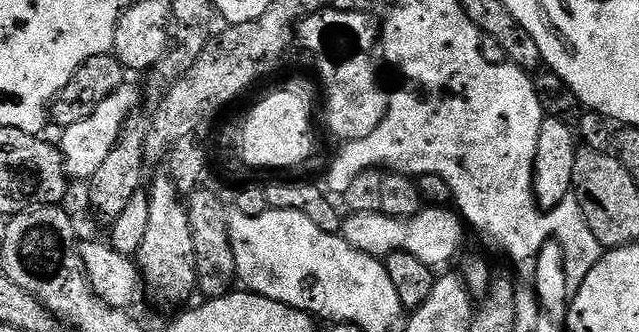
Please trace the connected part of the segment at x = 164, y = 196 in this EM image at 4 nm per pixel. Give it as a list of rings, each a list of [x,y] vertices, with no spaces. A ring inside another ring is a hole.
[[[168,174],[150,182],[147,187],[151,217],[147,224],[147,237],[137,251],[135,262],[141,268],[144,286],[153,294],[157,303],[165,307],[177,307],[188,304],[189,298],[197,291],[197,266],[195,265],[195,241],[191,241],[191,221],[189,208],[183,197],[177,192],[177,186]],[[186,302],[186,303],[185,303]],[[180,303],[185,303],[181,304]]]

